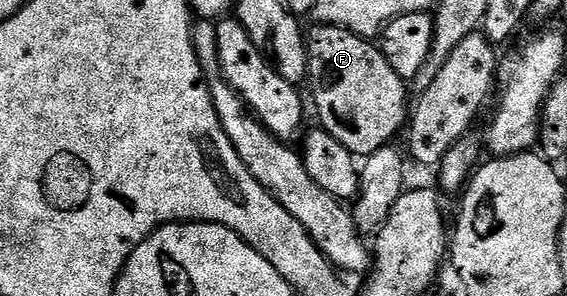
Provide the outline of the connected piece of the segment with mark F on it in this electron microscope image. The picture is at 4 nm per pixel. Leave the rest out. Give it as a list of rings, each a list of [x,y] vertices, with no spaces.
[[[317,24],[313,28],[306,35],[307,80],[308,83],[311,82],[311,92],[322,129],[327,130],[339,143],[344,144],[345,148],[357,158],[367,157],[377,149],[390,145],[409,120],[406,81],[397,76],[397,72],[394,72],[385,60],[378,45],[372,41],[358,37],[347,29],[341,29],[340,26]]]

